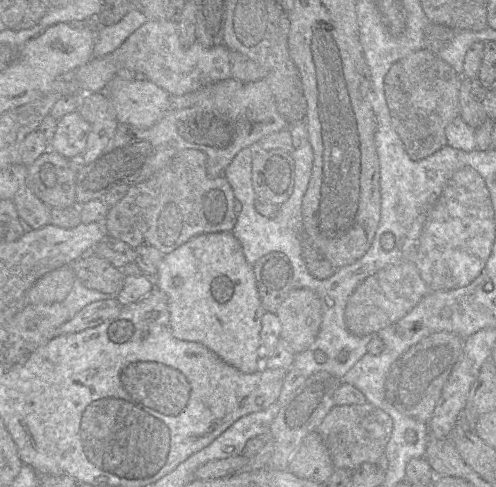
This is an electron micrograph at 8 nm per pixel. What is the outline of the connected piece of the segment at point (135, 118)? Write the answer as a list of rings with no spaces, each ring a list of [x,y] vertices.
[[[115,75],[101,92],[109,99],[119,123],[139,129],[159,122],[170,104],[170,95],[143,77],[128,81]]]

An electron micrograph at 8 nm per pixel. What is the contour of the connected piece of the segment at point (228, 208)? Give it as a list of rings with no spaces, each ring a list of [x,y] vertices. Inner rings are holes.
[[[185,149],[178,152],[166,167],[150,179],[130,186],[126,195],[108,209],[104,220],[107,235],[127,243],[133,249],[140,245],[151,245],[167,255],[195,236],[231,232],[237,221],[233,189],[223,174],[214,178],[208,176],[206,164],[207,156],[204,152]]]

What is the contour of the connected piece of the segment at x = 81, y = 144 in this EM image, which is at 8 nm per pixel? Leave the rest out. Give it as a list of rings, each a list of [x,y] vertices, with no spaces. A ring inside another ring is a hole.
[[[78,111],[66,114],[57,122],[55,134],[50,141],[50,149],[67,159],[82,155],[90,132],[90,124]]]

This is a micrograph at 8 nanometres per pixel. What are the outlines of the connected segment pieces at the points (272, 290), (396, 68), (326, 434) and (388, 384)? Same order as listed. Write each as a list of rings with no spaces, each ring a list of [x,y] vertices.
[[[270,252],[252,265],[258,295],[266,312],[276,313],[292,290],[292,266],[281,252]]]
[[[427,49],[396,62],[385,77],[385,98],[393,127],[413,160],[424,159],[447,144],[445,129],[460,114],[461,76]]]
[[[369,402],[362,405],[335,405],[317,428],[335,469],[355,470],[363,463],[378,464],[391,437],[393,421]]]
[[[451,332],[433,333],[409,348],[391,366],[385,382],[385,398],[400,413],[429,424],[442,389],[462,355],[465,339]]]

